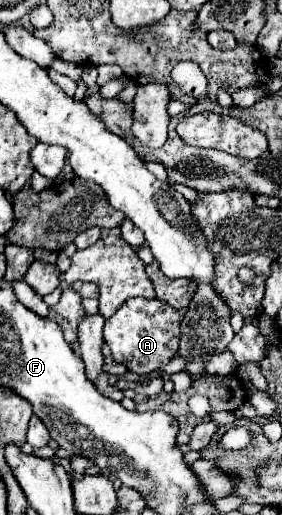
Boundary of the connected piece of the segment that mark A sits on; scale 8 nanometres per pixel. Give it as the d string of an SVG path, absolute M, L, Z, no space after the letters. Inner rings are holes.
M134 297L122 303L104 325L104 341L110 347L112 359L128 371L146 375L174 359L180 343L180 313L162 299Z

